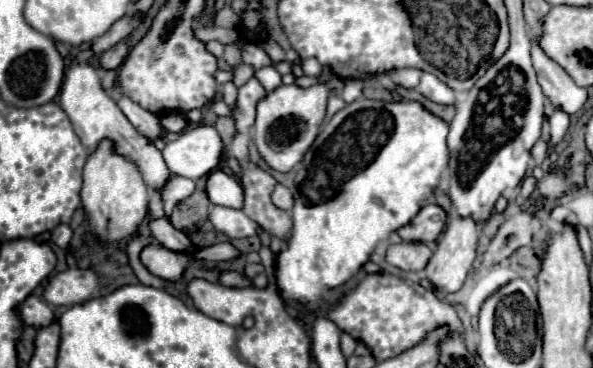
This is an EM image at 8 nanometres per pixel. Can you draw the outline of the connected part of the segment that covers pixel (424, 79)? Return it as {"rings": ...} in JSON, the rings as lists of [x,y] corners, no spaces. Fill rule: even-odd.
{"rings":[[[425,72],[421,76],[421,82],[419,82],[417,90],[435,104],[445,104],[445,106],[455,104],[455,92],[447,84],[443,84],[437,76],[433,76],[429,72]]]}

